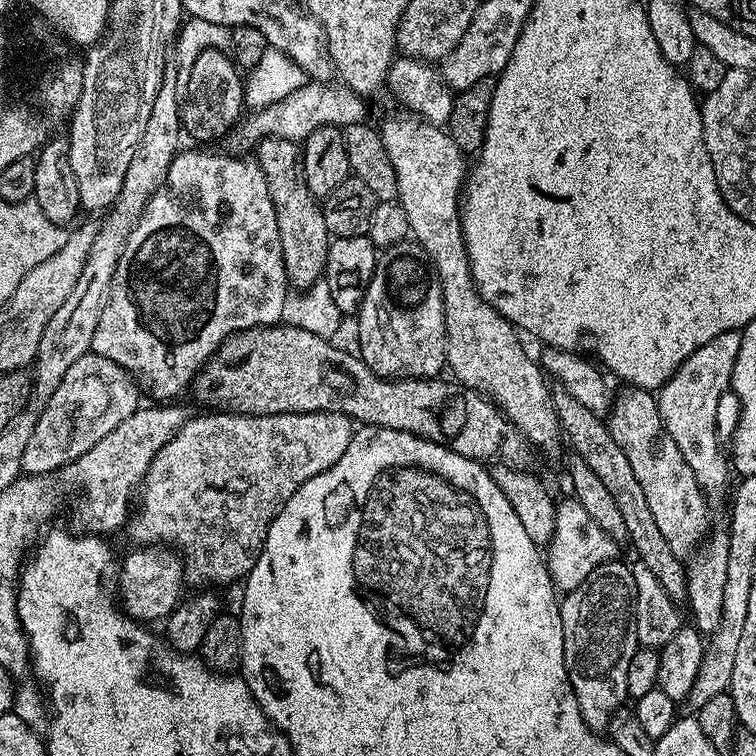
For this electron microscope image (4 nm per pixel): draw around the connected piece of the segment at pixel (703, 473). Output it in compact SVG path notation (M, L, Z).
M723 332L718 334L718 338L710 338L706 346L694 350L690 358L678 366L675 374L669 378L658 390L658 403L660 406L660 417L678 450L682 450L682 458L686 458L686 466L694 470L701 488L709 497L715 498L720 491L728 484L728 472L730 473L730 464L720 453L720 440L716 437L716 415L720 412L720 399L723 398L724 392L729 391L732 383L732 374L734 372L734 362L738 360L738 346L740 345L740 332Z

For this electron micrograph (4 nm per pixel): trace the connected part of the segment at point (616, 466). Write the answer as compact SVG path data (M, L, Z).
M553 383L550 391L552 393L552 405L558 414L560 430L565 441L572 443L571 451L598 474L598 478L606 486L608 491L614 497L614 503L618 505L618 510L622 518L626 521L626 530L628 531L628 540L630 544L636 547L639 563L650 566L650 571L658 582L662 582L662 590L672 600L684 602L688 599L688 574L686 571L685 561L679 560L670 550L670 542L659 530L654 523L654 517L650 510L650 505L646 502L646 494L642 490L638 478L634 478L634 469L630 467L630 462L626 454L622 454L622 446L614 442L610 434L607 423L601 417L594 414L594 410L589 410L570 394L562 385Z

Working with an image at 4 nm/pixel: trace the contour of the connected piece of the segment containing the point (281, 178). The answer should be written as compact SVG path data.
M271 136L261 140L254 149L256 165L266 178L266 186L274 202L274 214L278 218L278 234L282 242L284 269L288 275L289 285L296 290L307 290L323 277L330 243L324 209L306 186L306 176L302 170L303 157L301 145L295 140L286 138Z

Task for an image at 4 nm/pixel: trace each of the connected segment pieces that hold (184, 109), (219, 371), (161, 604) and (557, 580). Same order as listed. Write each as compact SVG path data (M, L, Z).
M202 48L183 77L179 106L180 127L187 135L189 132L196 140L227 137L246 108L242 72L233 64L228 52L220 52L217 48Z
M281 322L266 328L247 328L244 332L235 332L233 336L228 336L220 343L220 349L213 354L210 359L200 369L194 381L194 389L196 388L196 396L207 407L212 410L222 412L237 412L239 416L273 416L274 414L290 414L291 412L340 412L343 416L352 417L353 421L359 422L364 426L373 428L389 428L390 430L402 430L414 434L418 438L426 438L435 444L446 446L450 450L454 450L454 454L462 454L471 460L481 462L495 462L496 464L504 464L507 468L523 468L531 469L532 455L534 449L529 444L526 437L512 425L504 416L504 413L492 403L491 400L475 392L459 382L453 382L451 379L445 378L425 378L423 380L414 380L411 378L387 378L374 374L374 370L370 370L370 366L366 366L366 362L361 360L359 355L343 352L340 348L335 348L335 343L331 339L324 339L318 334L309 332L309 330L300 329L296 325Z
M136 546L131 550L133 552L125 560L123 557L120 564L120 583L118 585L119 603L122 605L125 613L134 620L141 622L152 622L148 620L167 621L177 604L181 603L182 595L180 596L180 591L186 588L183 559L179 555L173 554L164 546Z
M575 498L560 500L556 506L556 521L552 540L546 546L546 563L548 573L552 575L552 583L561 593L572 592L598 567L607 560L615 560L618 556L618 545L586 514L586 509Z

